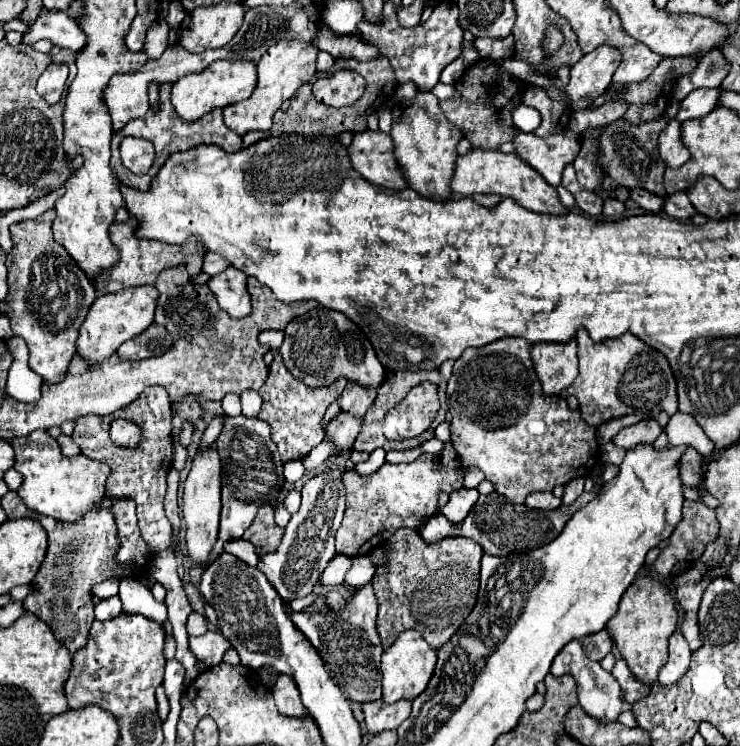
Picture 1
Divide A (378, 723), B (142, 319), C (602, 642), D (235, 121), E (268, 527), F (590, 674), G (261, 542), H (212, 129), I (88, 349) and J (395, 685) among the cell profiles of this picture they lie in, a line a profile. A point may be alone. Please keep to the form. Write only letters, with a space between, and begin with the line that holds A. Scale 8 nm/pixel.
A
B I
C
D
E G
F
H
J

